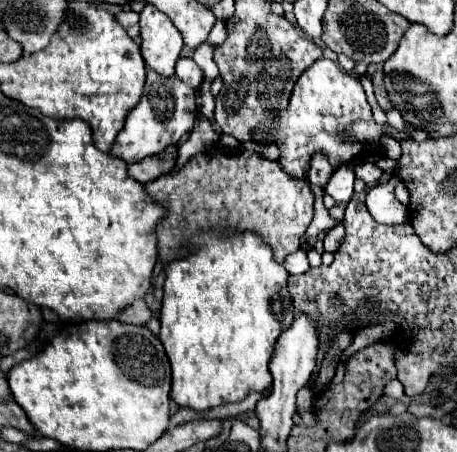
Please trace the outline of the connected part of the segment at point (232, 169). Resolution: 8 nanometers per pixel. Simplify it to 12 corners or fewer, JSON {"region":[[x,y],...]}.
{"region":[[207,148],[145,184],[159,258],[195,232],[255,232],[283,264],[313,220],[307,180]]}

